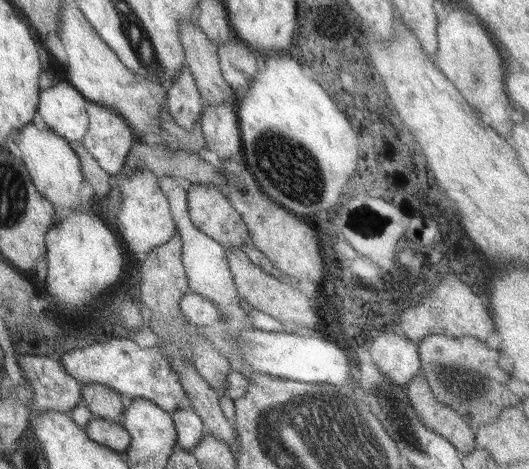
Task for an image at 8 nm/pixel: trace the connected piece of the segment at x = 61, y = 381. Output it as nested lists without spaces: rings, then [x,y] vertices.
[[[18,355],[16,361],[24,372],[26,384],[33,391],[32,406],[36,410],[60,411],[68,413],[77,404],[83,403],[81,384],[66,371],[60,361],[52,360],[46,355]]]

